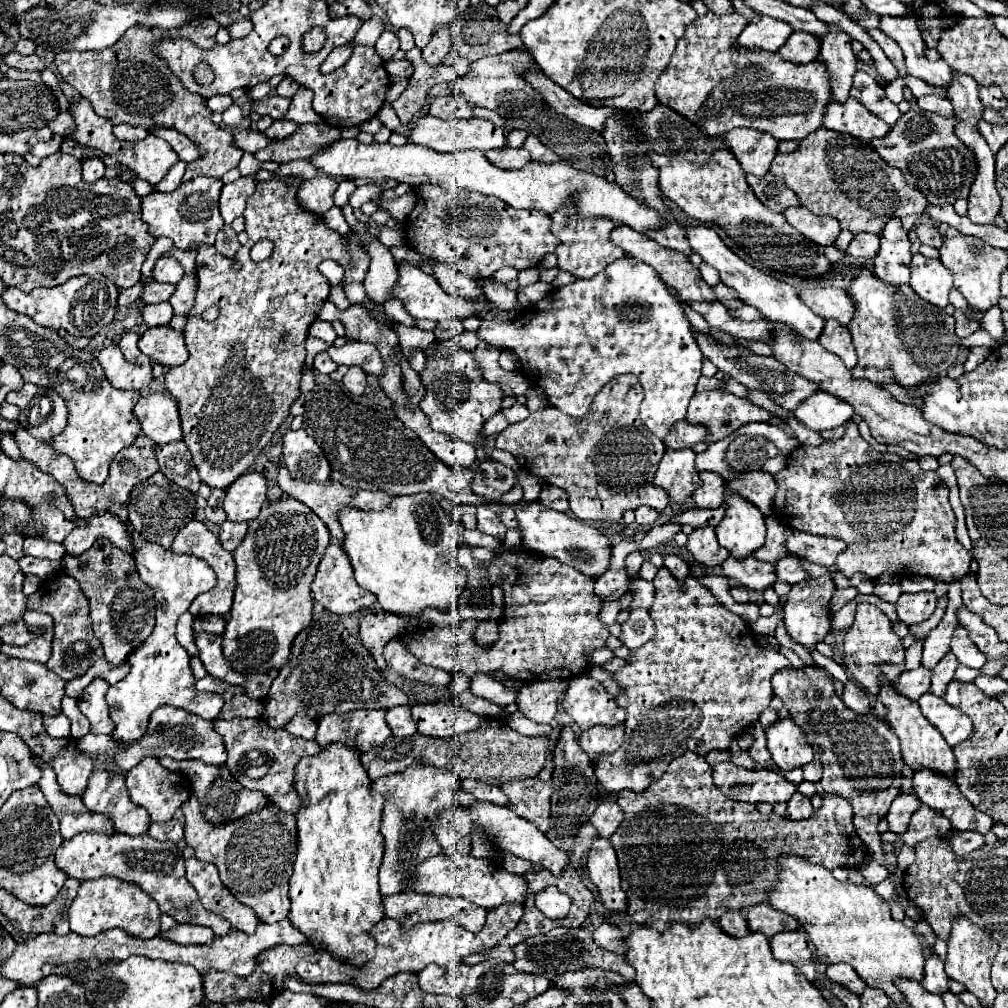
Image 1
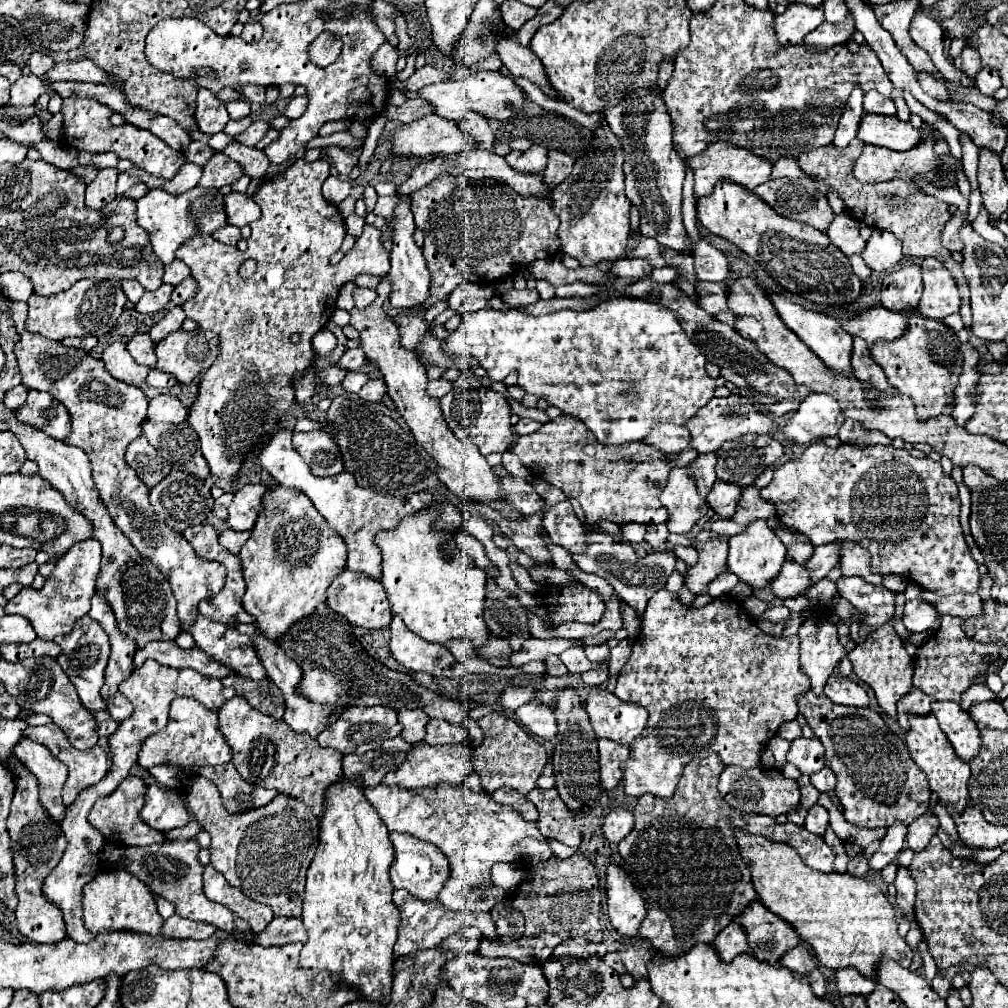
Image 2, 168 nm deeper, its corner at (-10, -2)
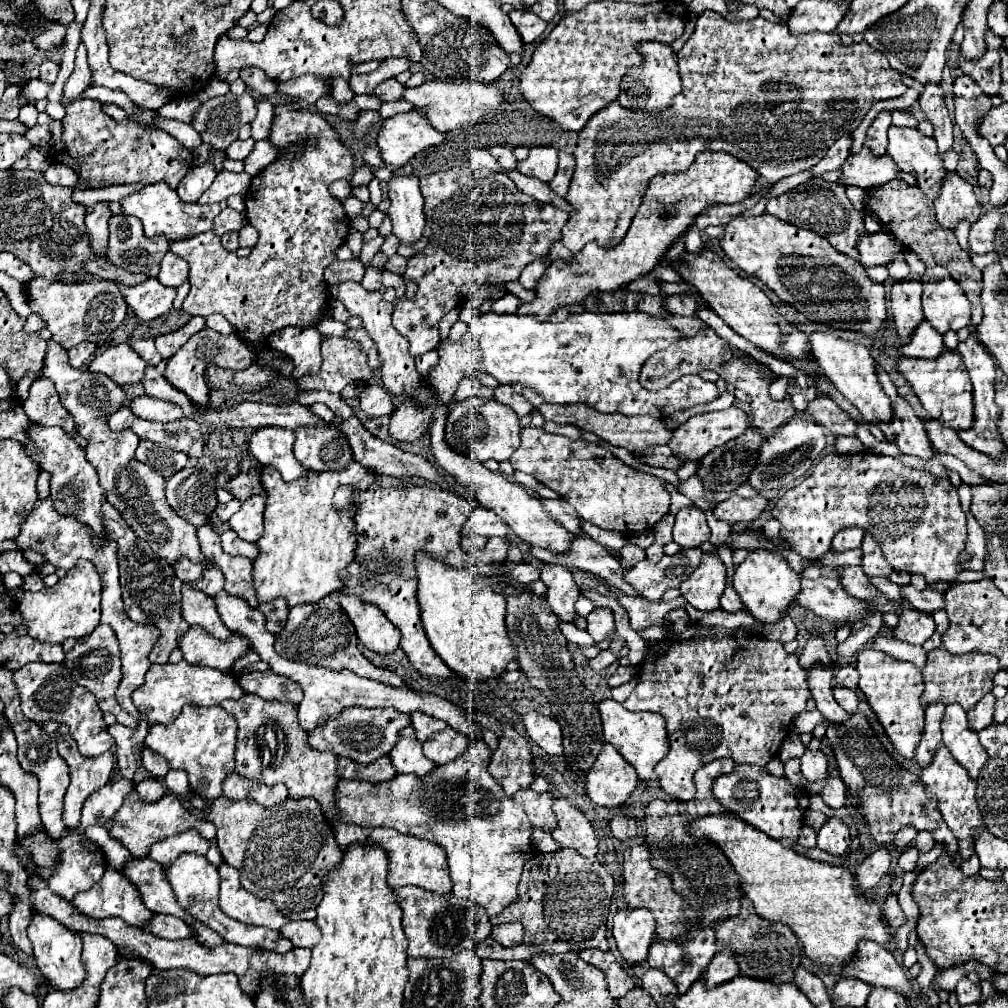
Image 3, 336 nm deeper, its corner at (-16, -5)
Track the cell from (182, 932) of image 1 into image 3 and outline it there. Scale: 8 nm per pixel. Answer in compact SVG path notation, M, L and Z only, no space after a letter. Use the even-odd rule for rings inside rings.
M154 915L152 923L148 923L146 929L164 939L184 939L192 935L192 927L174 915Z

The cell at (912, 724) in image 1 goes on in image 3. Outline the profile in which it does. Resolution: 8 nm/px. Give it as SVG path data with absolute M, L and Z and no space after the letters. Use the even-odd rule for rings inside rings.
M944 743L938 745L932 761L926 767L922 767L922 781L926 783L928 793L934 799L938 799L938 811L942 813L942 819L946 821L950 831L956 835L958 851L960 851L962 859L968 859L974 853L972 833L974 833L974 829L980 829L980 825L982 825L982 815L980 815L976 797L974 797L976 795L976 781L968 775L968 771L964 771L964 767L960 767L952 759L952 755Z

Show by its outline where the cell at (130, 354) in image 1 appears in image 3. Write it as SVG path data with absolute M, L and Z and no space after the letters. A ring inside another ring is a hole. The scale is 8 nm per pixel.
M140 339L140 341L134 341L134 343L132 343L132 349L134 349L148 365L158 367L158 365L162 363L162 357L160 357L160 353L158 353L156 347L154 347L154 339Z

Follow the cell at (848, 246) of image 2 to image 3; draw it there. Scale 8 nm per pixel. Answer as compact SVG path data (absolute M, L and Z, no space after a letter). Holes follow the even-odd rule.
M878 231L874 235L860 235L856 249L858 261L864 267L886 265L898 251L904 251L904 247L900 247L900 241L896 241L894 235L888 235L886 231Z

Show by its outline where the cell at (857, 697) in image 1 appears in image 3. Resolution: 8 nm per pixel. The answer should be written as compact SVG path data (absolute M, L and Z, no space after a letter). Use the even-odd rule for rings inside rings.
M834 687L834 699L840 703L840 707L844 707L848 713L854 713L858 709L858 693L848 689L848 687Z

